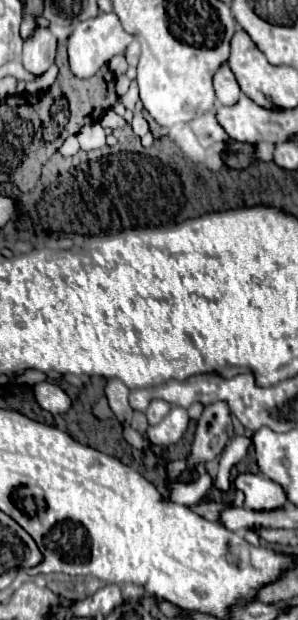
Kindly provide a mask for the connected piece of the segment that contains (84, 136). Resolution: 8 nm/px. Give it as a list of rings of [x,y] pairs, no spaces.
[[[92,123],[80,129],[78,133],[78,141],[80,141],[80,149],[90,151],[90,149],[100,149],[106,145],[106,137],[104,137],[104,129],[100,127],[100,123]]]

